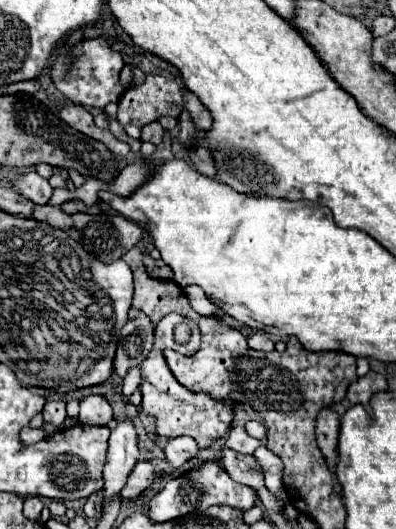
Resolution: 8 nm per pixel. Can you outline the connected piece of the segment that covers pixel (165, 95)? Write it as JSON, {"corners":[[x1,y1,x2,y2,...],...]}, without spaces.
{"corners":[[145,74,145,80,139,86,131,86,123,92,123,96,119,100,117,120,123,128,127,124,143,128,145,124,155,122,161,116,175,116,177,118,183,108,191,114,191,118,193,118,193,122,199,130,209,130,213,126,211,112,201,104,201,100,197,96,191,96,191,92,185,88,185,82,183,82,181,76,177,76,173,80,167,80,167,78,159,78,157,74]]}

